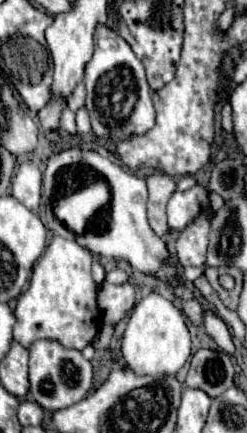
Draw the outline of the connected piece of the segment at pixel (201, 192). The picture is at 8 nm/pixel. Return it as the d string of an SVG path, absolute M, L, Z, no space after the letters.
M195 185L183 193L173 193L173 197L167 203L169 227L173 231L181 231L183 227L187 227L197 217L197 213L209 207L207 195L207 189L201 185Z

